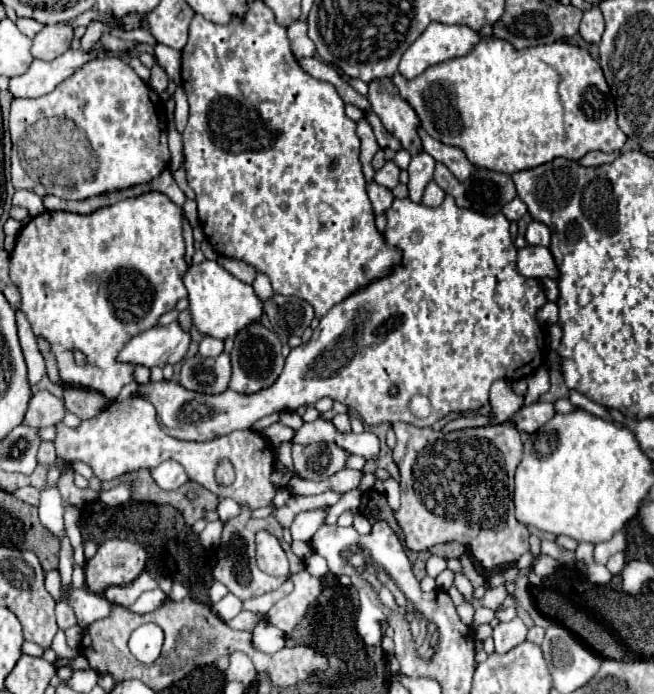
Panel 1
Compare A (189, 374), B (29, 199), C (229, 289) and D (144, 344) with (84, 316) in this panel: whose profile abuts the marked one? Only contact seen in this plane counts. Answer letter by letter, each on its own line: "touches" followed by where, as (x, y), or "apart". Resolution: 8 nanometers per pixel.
A: apart
B: touches (39, 215)
C: touches (183, 281)
D: touches (125, 345)

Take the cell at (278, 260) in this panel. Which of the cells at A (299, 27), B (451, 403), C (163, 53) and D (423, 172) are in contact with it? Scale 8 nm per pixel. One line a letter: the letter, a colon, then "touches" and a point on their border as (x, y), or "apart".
A: touches (289, 44)
B: touches (376, 280)
C: touches (180, 66)
D: apart

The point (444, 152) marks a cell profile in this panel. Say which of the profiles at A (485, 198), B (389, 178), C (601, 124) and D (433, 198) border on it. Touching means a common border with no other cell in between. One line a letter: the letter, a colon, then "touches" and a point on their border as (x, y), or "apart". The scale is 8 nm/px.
A: touches (453, 173)
B: apart
C: touches (450, 145)
D: apart

